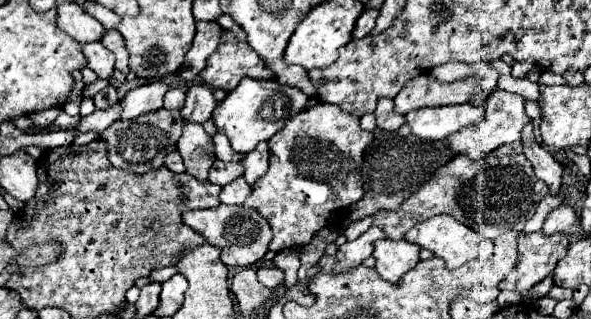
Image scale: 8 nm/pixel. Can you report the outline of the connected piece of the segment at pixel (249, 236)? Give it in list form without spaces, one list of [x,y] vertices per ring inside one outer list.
[[[217,206],[209,210],[187,210],[183,214],[183,222],[207,238],[209,244],[221,248],[221,260],[227,266],[251,266],[263,260],[267,246],[271,242],[271,228],[261,218],[259,212],[253,212],[245,206]]]

